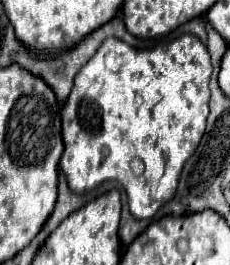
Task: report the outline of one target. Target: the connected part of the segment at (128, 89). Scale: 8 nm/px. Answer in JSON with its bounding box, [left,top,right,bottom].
[59,35,211,219]

